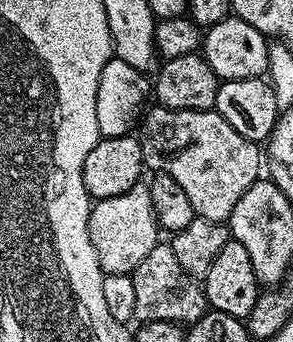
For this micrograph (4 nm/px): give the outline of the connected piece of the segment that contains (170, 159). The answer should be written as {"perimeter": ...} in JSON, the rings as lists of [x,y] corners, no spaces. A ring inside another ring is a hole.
{"perimeter":[[[154,108],[144,112],[137,129],[144,166],[177,179],[189,203],[193,203],[196,217],[230,222],[237,199],[249,191],[252,183],[260,180],[260,146],[245,139],[245,135],[237,135],[237,131],[233,131],[233,127],[229,127],[214,109],[177,111]]]}

